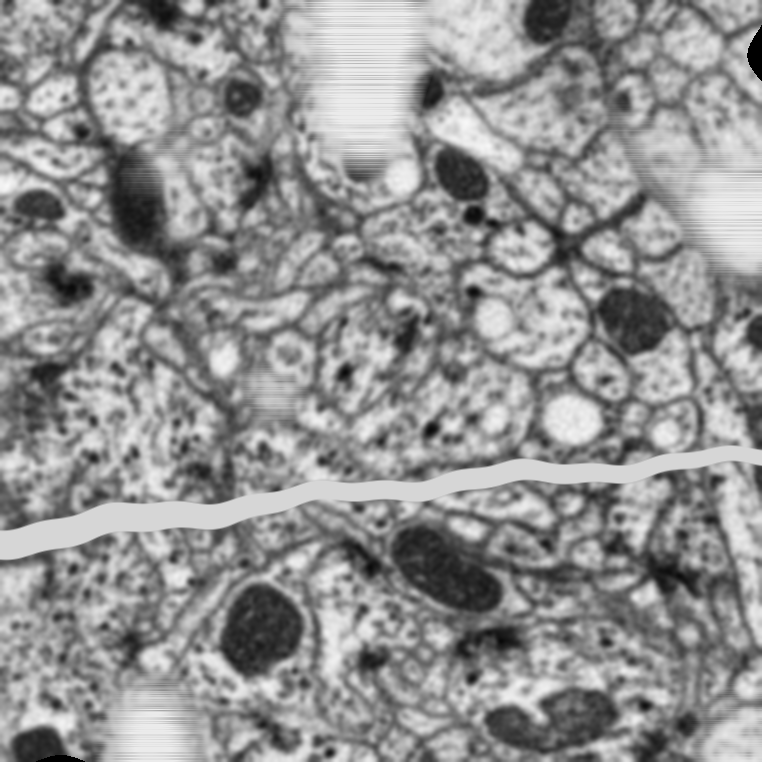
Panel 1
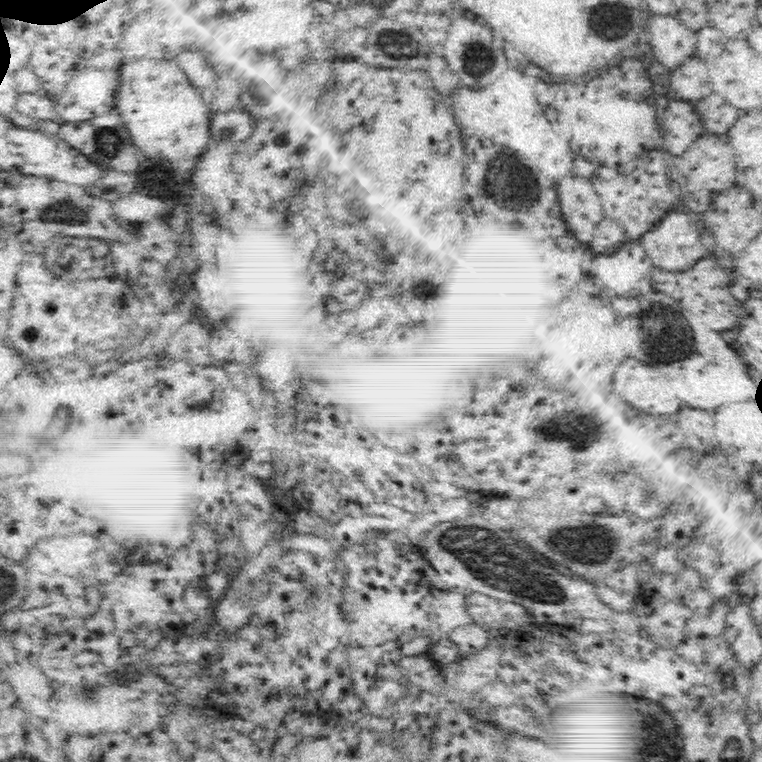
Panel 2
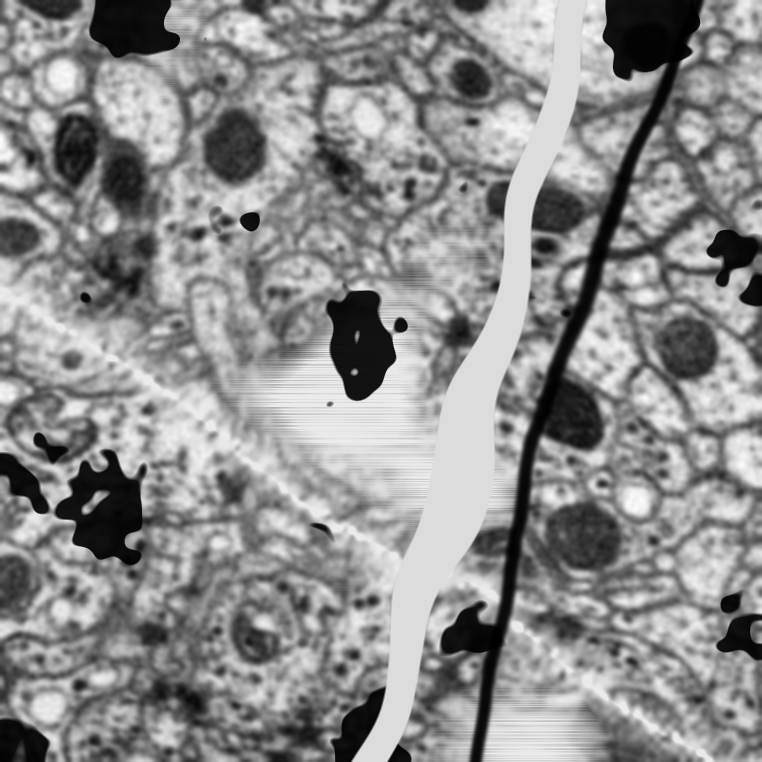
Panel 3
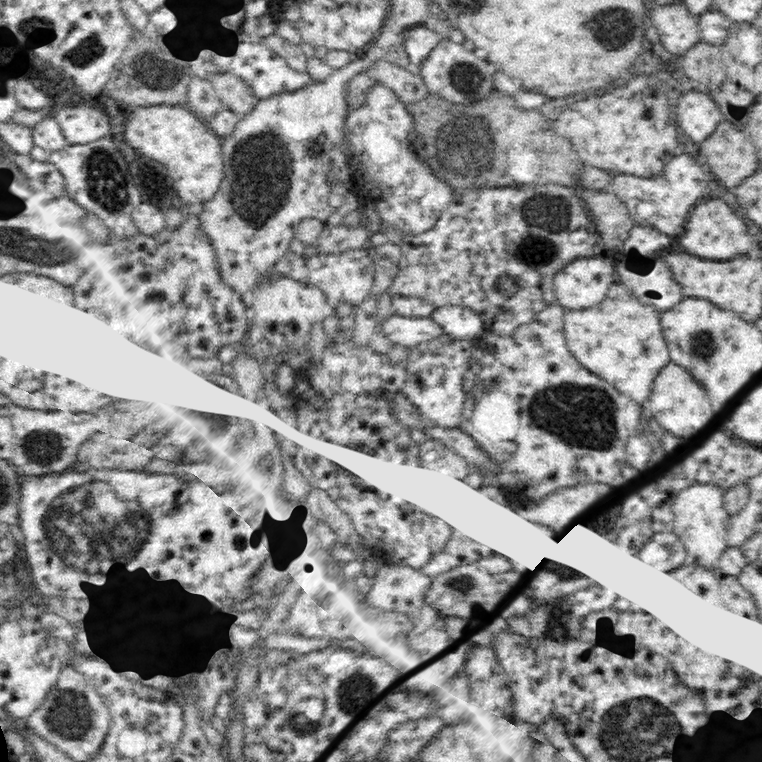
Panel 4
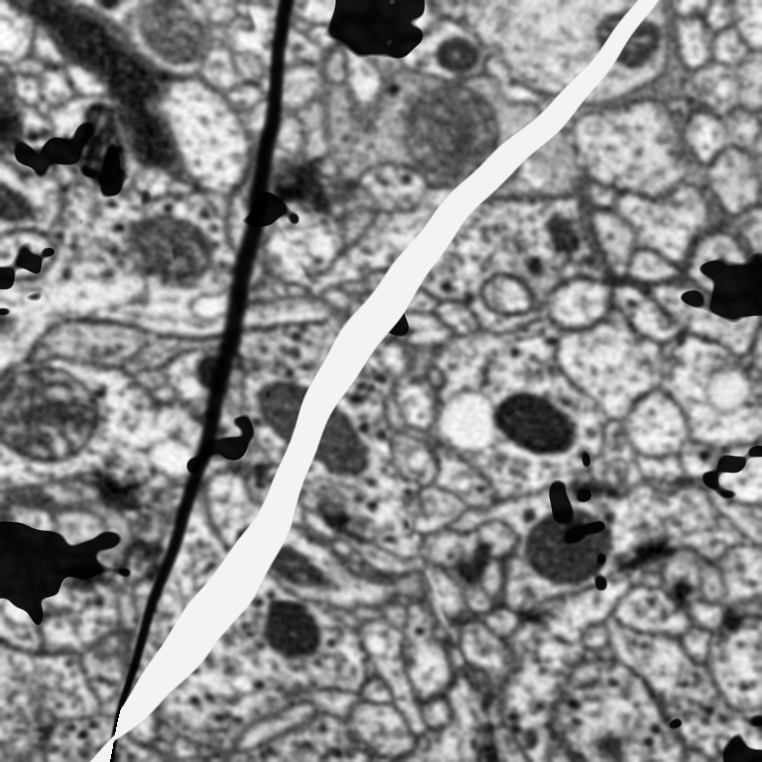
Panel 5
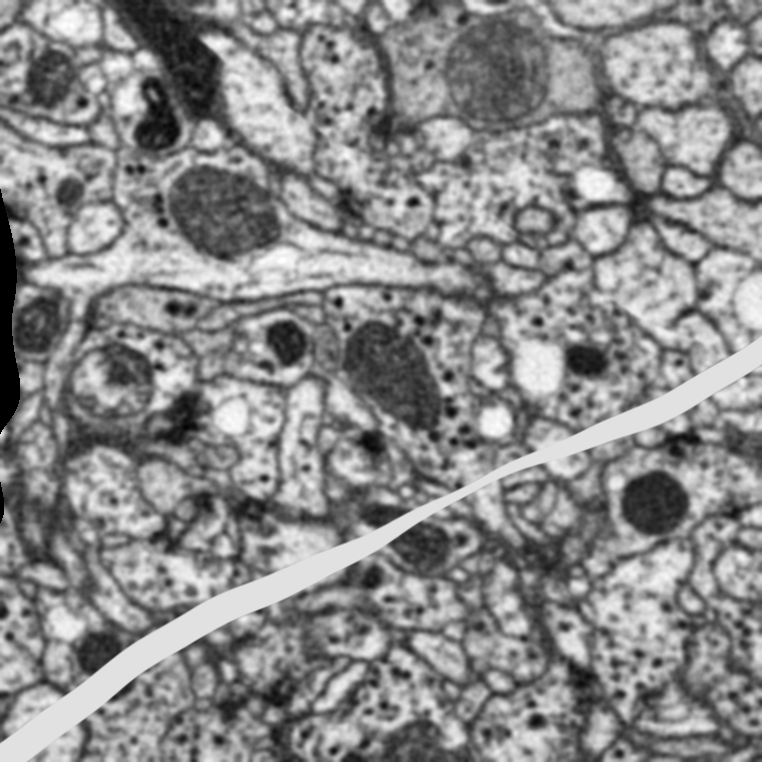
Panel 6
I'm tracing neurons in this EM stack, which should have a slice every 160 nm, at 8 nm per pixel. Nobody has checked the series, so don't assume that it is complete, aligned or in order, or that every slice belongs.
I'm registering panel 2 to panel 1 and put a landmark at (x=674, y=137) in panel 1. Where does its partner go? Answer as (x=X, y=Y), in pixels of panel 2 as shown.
(x=712, y=166)

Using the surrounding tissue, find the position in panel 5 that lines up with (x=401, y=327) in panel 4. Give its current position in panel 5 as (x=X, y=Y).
(x=357, y=294)

